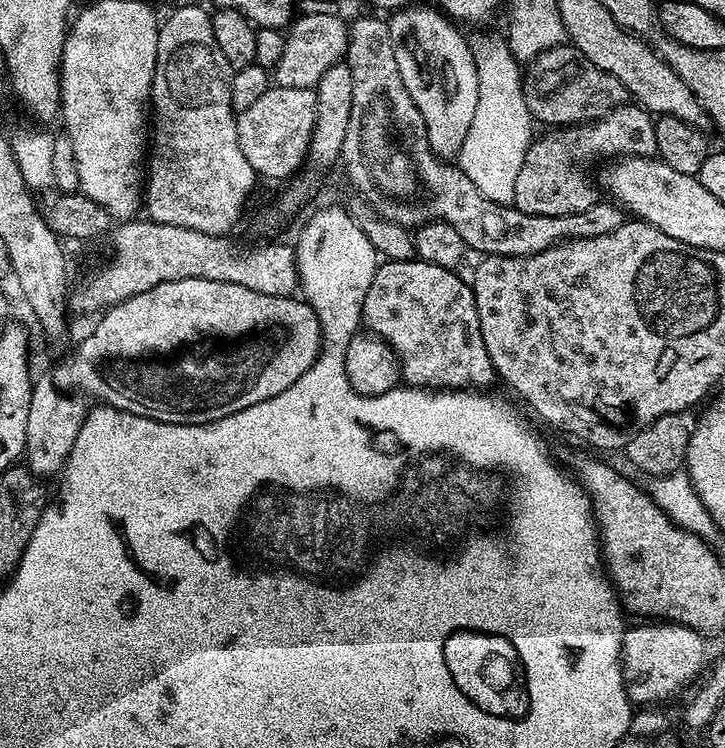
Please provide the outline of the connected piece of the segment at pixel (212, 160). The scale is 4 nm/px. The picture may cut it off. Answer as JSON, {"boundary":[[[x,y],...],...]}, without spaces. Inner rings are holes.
{"boundary":[[[188,4],[170,13],[168,21],[160,24],[150,105],[154,119],[150,124],[151,160],[146,168],[146,216],[166,226],[186,226],[190,230],[222,236],[231,233],[231,228],[239,222],[244,203],[255,190],[258,177],[250,162],[246,162],[242,146],[238,146],[237,113],[233,112],[230,102],[233,70],[215,42],[212,17],[209,9],[204,8]]]}

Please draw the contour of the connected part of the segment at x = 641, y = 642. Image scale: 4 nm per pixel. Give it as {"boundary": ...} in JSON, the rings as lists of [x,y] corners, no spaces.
{"boundary":[[[640,622],[637,628],[629,627],[624,633],[620,658],[624,665],[624,688],[628,698],[636,706],[656,706],[659,700],[672,696],[679,688],[684,688],[700,671],[703,673],[704,659],[708,656],[708,644],[701,633],[681,624],[667,622]]]}

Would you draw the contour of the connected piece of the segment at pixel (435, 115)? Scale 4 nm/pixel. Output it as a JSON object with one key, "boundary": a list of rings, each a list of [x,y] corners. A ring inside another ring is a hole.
{"boundary":[[[431,3],[411,4],[395,9],[387,17],[390,42],[394,46],[394,62],[398,62],[402,82],[406,82],[406,90],[410,90],[414,106],[418,106],[422,114],[432,153],[439,158],[452,158],[462,150],[470,122],[474,122],[474,110],[478,110],[478,70],[472,57],[472,45],[467,39],[464,41],[463,34],[459,32],[461,29],[439,8]]]}

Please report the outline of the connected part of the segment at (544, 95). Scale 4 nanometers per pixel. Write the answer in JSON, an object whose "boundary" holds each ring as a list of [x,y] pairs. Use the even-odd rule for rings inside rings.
{"boundary":[[[567,43],[546,49],[530,60],[523,69],[520,85],[533,121],[552,124],[548,126],[571,126],[597,121],[614,109],[627,105],[630,100],[626,86],[622,86],[614,74],[598,70],[590,58]]]}

